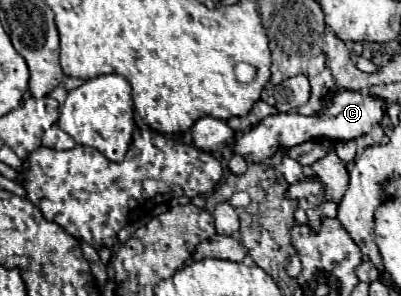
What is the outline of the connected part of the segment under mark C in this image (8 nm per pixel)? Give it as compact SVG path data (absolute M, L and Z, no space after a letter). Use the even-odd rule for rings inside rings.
M339 91L333 95L331 99L331 107L325 105L321 111L317 111L315 115L299 115L295 111L289 113L275 113L269 115L267 119L263 119L261 123L257 123L255 127L251 127L251 131L243 133L241 137L237 137L235 143L235 153L243 155L247 161L261 161L267 157L273 157L273 153L277 149L283 147L295 147L301 145L309 139L317 139L317 137L325 137L325 139L333 139L333 141L349 141L349 139L357 139L361 135L367 135L371 131L373 125L381 123L385 117L385 101L381 97L373 97L369 93L361 93L361 91Z

